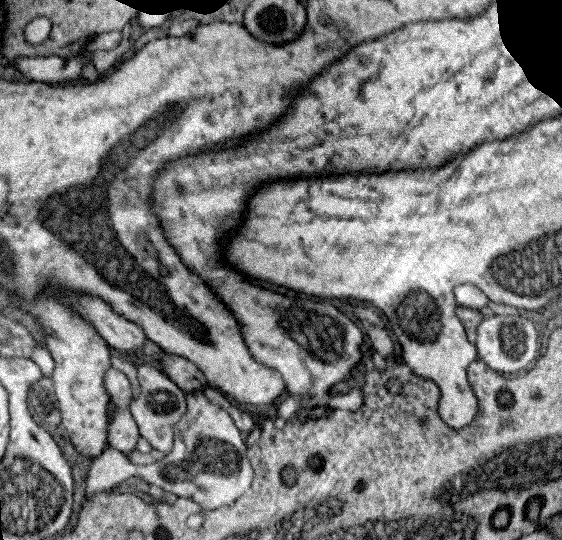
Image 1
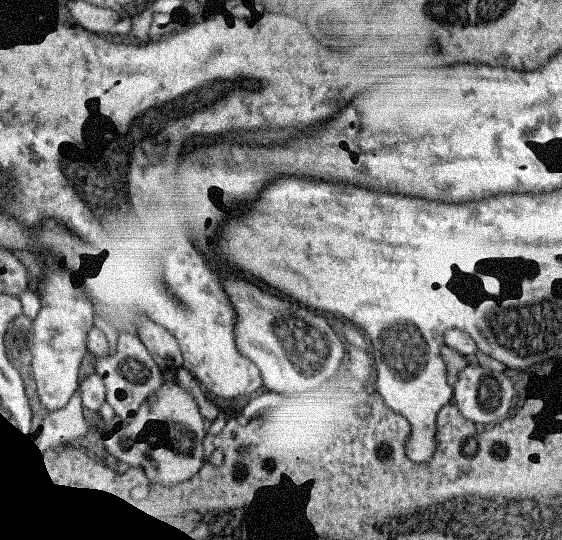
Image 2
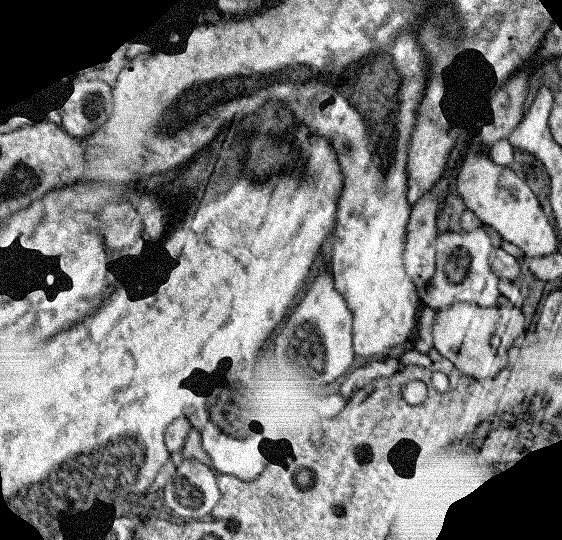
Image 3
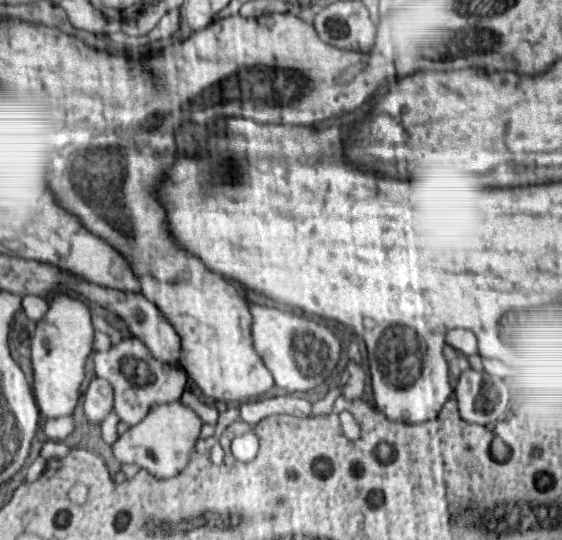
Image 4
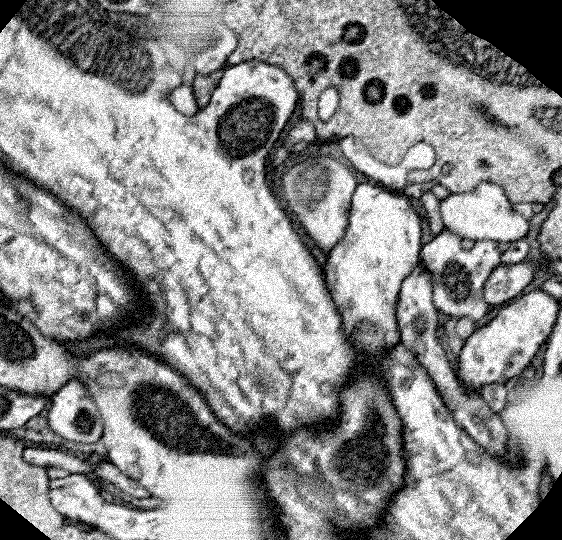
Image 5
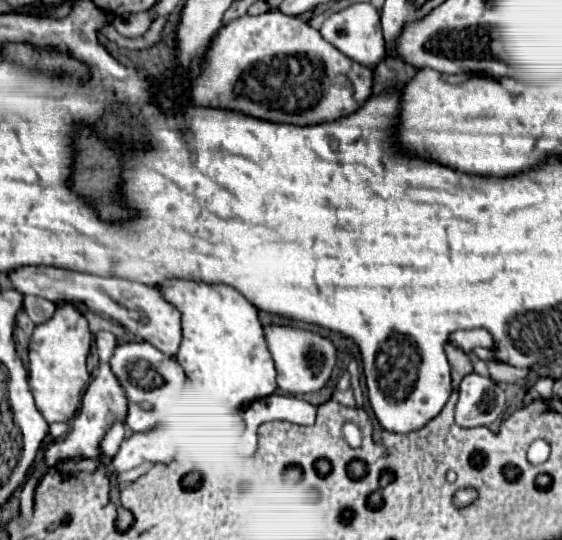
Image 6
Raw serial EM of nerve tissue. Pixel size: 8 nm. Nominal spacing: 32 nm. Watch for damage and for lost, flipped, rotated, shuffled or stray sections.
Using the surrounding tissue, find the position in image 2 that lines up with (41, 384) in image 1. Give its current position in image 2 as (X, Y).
(21, 324)

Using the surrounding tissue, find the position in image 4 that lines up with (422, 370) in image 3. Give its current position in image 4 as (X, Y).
(225, 435)

